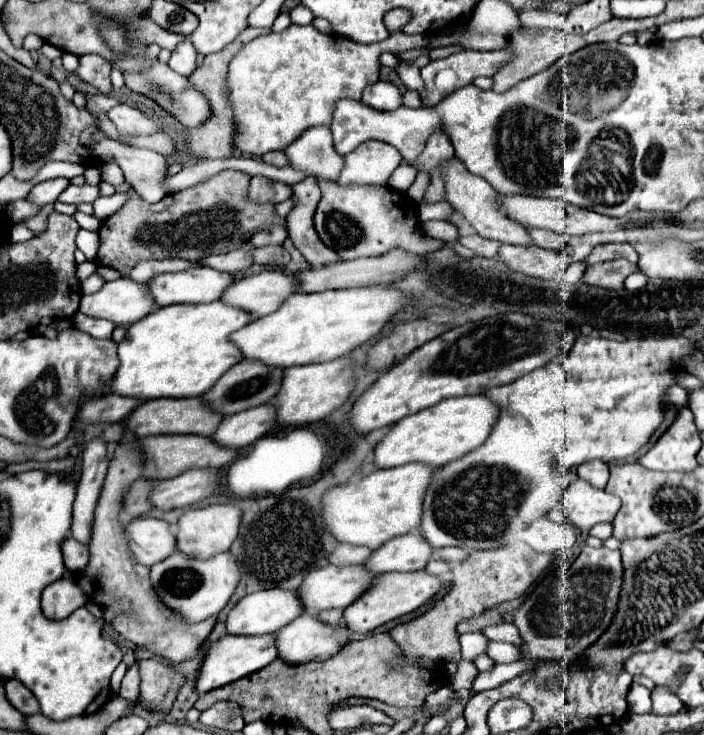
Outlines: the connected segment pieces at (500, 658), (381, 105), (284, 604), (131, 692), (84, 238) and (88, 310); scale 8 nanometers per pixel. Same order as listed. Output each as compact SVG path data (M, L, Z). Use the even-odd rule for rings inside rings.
M490 641L488 643L488 657L494 663L514 663L514 661L522 659L522 651L516 645L510 645L510 643Z
M376 81L364 89L362 101L374 109L392 111L402 105L402 95L400 89L390 81Z
M264 589L246 595L236 603L236 607L228 615L228 633L234 635L264 635L282 629L284 625L292 623L296 617L304 613L302 599L294 589Z
M134 663L134 665L128 669L126 677L122 679L120 695L122 695L124 699L128 699L128 701L134 701L134 699L138 697L138 693L140 693L140 675L138 675L138 663Z
M80 229L78 237L76 237L76 247L86 255L86 259L92 261L96 257L96 251L98 251L98 233Z
M124 277L106 283L98 293L84 295L80 301L80 311L88 317L108 319L124 327L140 321L152 309L156 309L156 305L146 283Z

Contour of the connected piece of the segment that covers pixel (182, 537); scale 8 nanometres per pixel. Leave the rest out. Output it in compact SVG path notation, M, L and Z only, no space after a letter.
M216 503L200 509L188 509L178 521L178 551L190 553L190 557L212 557L228 551L238 537L242 523L242 509L232 503Z

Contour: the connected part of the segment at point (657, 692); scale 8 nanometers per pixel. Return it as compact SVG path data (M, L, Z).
M660 685L660 687L652 689L652 703L654 703L652 713L656 713L656 715L674 715L684 707L682 701L678 699L676 691L668 685Z

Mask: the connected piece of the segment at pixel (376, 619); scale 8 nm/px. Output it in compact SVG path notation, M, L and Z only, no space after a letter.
M424 569L410 573L384 573L374 581L368 593L364 593L358 601L354 601L354 605L344 609L344 623L352 633L370 633L388 621L394 621L420 609L442 589L444 589L442 579L426 573Z

